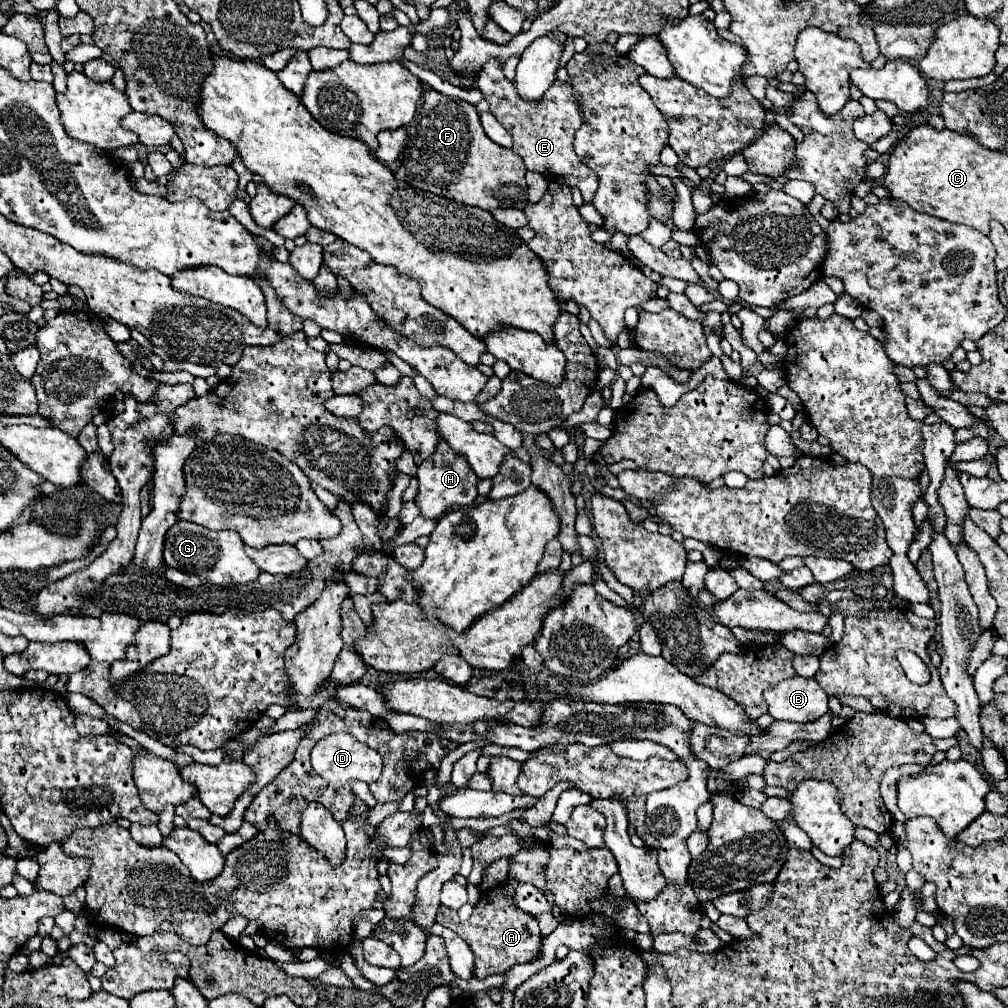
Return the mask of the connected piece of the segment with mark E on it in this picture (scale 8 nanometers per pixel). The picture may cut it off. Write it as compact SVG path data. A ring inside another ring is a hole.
M486 63L482 73L478 73L476 87L490 103L490 113L506 127L506 131L514 139L514 151L524 159L528 171L538 171L550 181L578 187L584 201L592 203L594 191L598 187L598 177L578 159L572 149L574 133L580 129L582 121L578 115L578 103L572 97L572 85L556 81L546 95L538 103L526 103L520 99L512 81L502 75L502 67L498 63Z

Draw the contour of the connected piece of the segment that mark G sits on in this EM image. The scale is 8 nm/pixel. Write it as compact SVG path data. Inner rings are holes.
M178 521L168 531L164 545L164 561L168 567L176 567L184 573L198 575L202 581L218 587L250 583L256 581L262 573L258 565L246 555L244 543L236 531L210 531L190 521Z

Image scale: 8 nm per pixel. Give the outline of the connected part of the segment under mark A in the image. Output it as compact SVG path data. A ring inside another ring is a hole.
M508 877L502 885L494 887L487 893L484 892L473 909L470 919L460 921L456 910L440 905L436 913L436 921L442 923L444 927L452 929L454 933L460 935L474 951L476 955L476 969L474 975L478 979L486 979L488 975L494 973L504 973L510 967L518 963L528 963L538 957L540 953L540 929L538 921L534 915L524 913L516 903L514 903L514 889L520 885L518 879ZM502 891L502 893L500 893Z

